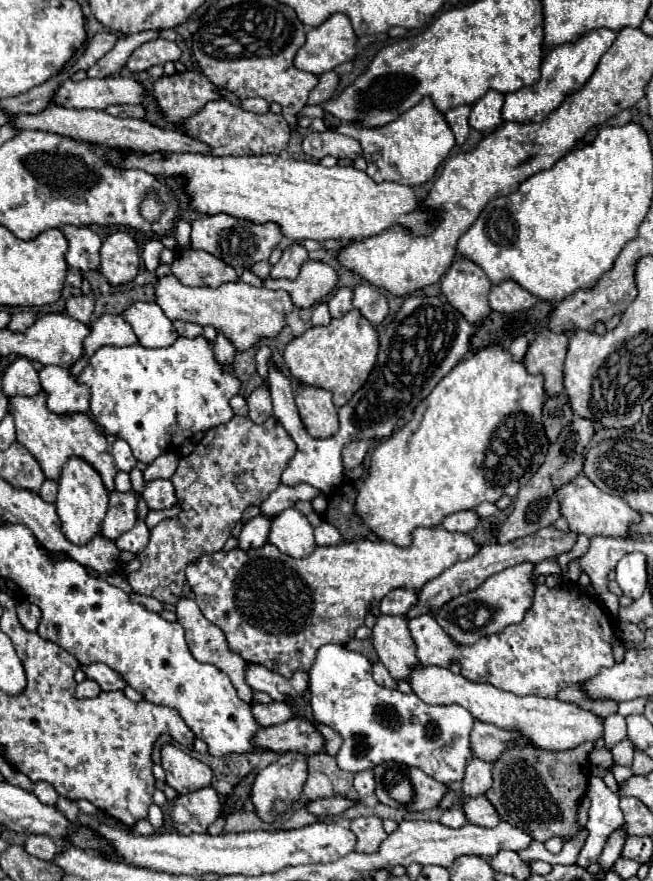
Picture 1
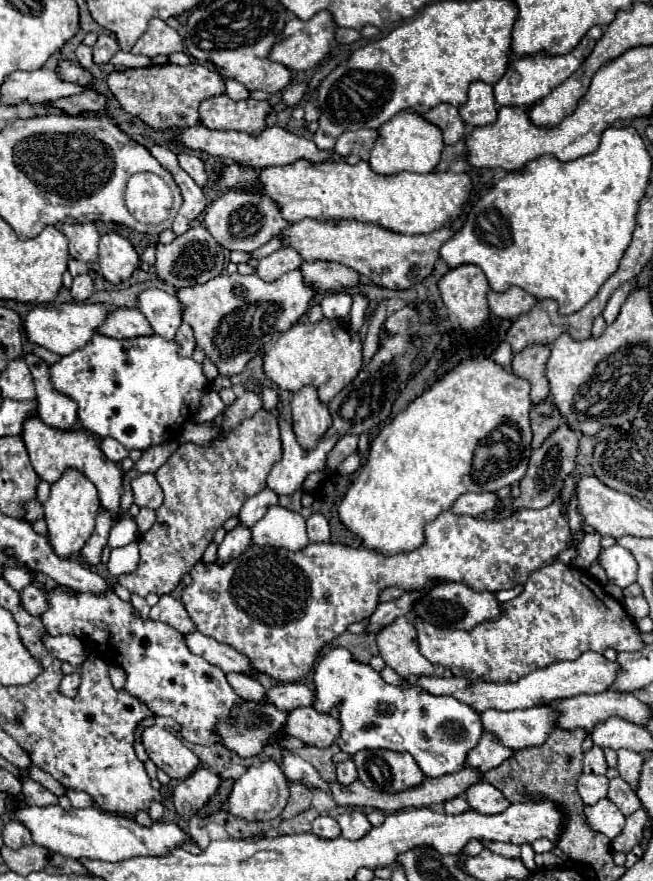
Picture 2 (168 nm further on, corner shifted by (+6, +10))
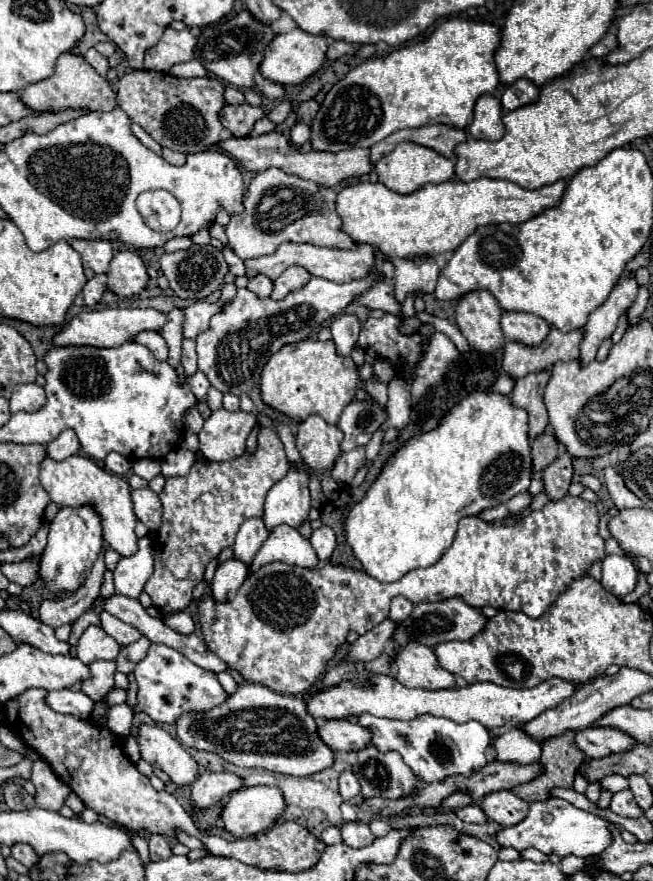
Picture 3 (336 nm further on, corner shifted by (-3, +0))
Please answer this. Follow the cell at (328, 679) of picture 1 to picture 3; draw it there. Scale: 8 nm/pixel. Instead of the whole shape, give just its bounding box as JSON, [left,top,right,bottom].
[359,714,491,784]

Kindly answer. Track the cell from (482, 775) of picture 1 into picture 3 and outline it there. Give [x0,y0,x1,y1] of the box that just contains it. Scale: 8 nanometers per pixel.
[493,728,541,764]

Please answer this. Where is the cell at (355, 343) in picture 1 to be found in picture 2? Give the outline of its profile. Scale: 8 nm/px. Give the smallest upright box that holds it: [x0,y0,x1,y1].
[264,318,362,404]

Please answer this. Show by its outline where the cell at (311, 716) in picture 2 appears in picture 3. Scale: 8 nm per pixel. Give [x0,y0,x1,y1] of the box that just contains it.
[317,720,369,752]

